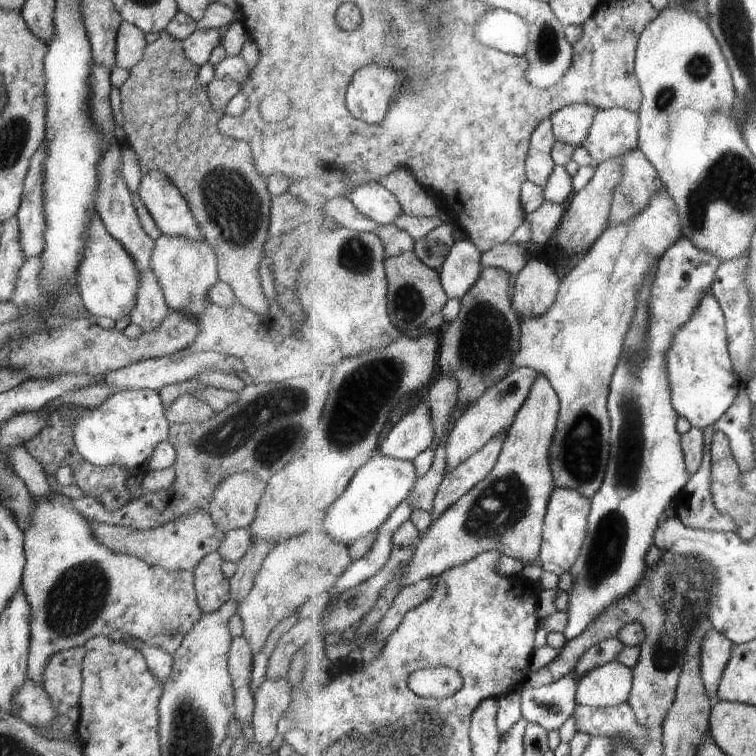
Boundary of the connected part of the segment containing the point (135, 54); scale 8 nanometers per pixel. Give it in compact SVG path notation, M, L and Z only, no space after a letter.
M121 22L114 40L114 60L117 67L130 70L142 60L144 48L148 45L144 35L134 24Z

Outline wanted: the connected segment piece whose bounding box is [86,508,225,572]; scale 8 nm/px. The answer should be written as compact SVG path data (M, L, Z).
M198 508L198 512L192 512L190 516L182 516L178 520L166 522L166 524L150 530L134 530L122 526L112 526L112 524L100 524L100 522L89 519L86 522L88 522L94 538L102 546L106 546L110 552L136 556L150 566L159 566L174 572L193 571L204 556L217 551L225 535L225 532L218 530L218 526L210 518L210 513L202 508Z

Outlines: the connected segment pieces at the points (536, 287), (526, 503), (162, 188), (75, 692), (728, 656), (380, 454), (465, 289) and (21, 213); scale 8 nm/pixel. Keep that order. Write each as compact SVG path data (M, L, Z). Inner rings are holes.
M536 257L514 279L513 305L522 316L544 316L557 303L563 279L554 267Z
M548 376L538 378L526 405L518 412L514 426L509 430L502 454L492 474L480 482L459 500L435 523L431 523L423 533L420 546L412 564L405 570L400 582L402 590L412 588L425 580L437 579L452 570L468 564L486 551L498 551L509 557L522 560L525 566L540 564L545 539L545 520L549 514L549 504L556 490L556 477L553 471L553 444L557 437L561 418L562 402L554 384Z
M160 172L142 173L140 186L138 186L138 194L162 235L186 236L188 240L200 240L205 242L204 236L202 236L200 228L196 226L194 215L190 212L184 197L164 174L160 174Z
M84 645L56 652L44 668L42 685L58 715L67 715L74 706L79 706L84 654Z
M716 628L706 634L706 644L702 652L703 676L714 705L721 701L718 691L730 666L735 647L734 642Z
M378 449L370 462L358 471L349 490L330 510L324 531L334 534L340 542L349 544L354 544L356 540L365 538L372 532L378 533L378 530L388 522L400 504L413 496L420 479L421 474L418 472L418 466L414 464L414 460L392 458L386 455L382 449Z
M470 238L457 240L440 272L448 298L462 300L474 287L482 273L483 252Z
M44 140L38 144L34 156L30 158L30 166L26 172L22 200L16 218L20 230L20 248L24 260L32 260L44 252L44 232L46 232L46 212L42 200L42 180L44 180L44 158L46 146Z

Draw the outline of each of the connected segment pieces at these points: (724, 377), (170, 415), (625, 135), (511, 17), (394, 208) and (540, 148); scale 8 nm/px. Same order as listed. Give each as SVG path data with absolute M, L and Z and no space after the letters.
M706 290L702 304L686 326L678 332L669 356L674 408L677 408L680 417L692 422L694 427L706 430L726 416L737 402L745 382L738 374L729 349L725 309L713 290Z
M190 393L176 398L164 412L170 424L204 424L215 413L210 406L206 406Z
M627 108L599 109L585 144L596 167L640 146L640 114Z
M491 8L478 20L474 36L480 44L518 55L530 50L532 30L530 22L515 11Z
M380 181L356 187L350 194L362 214L381 226L396 225L405 213L400 199Z
M547 117L534 133L530 156L526 160L526 176L542 188L548 188L550 177L556 170L557 162L553 152L558 144L554 132L553 117Z

